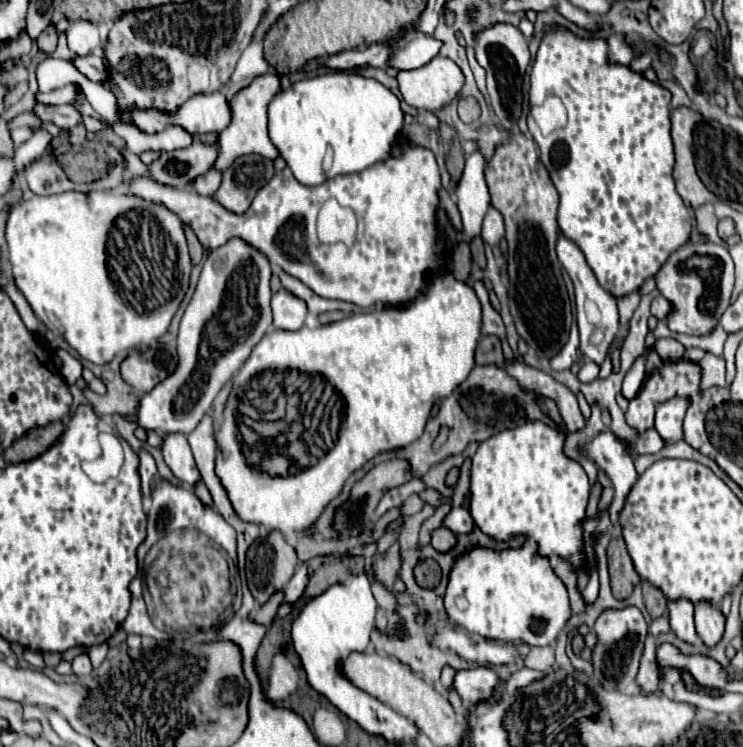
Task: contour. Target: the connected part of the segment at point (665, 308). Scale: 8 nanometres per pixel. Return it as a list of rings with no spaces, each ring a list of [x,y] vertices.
[[[657,296],[657,298],[651,302],[651,314],[653,314],[655,318],[659,318],[659,320],[665,320],[667,314],[669,314],[669,310],[671,310],[671,304],[669,304],[663,296]]]

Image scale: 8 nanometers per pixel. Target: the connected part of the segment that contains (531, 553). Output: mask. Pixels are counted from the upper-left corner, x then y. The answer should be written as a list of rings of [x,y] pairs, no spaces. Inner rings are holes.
[[[535,542],[503,550],[471,546],[465,554],[457,556],[449,572],[445,612],[451,622],[471,636],[523,642],[527,646],[551,644],[571,616],[565,584],[553,572],[549,558],[537,554]]]

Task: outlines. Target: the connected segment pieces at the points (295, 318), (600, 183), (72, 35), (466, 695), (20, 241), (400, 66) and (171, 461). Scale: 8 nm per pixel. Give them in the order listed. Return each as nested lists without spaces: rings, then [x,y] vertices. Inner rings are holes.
[[[281,288],[271,298],[273,308],[273,324],[281,330],[299,330],[307,318],[307,304],[305,300],[297,298],[289,290]]]
[[[561,24],[545,26],[531,70],[531,92],[557,94],[569,114],[567,124],[549,136],[543,136],[539,126],[527,118],[529,132],[539,146],[539,158],[559,192],[559,230],[581,248],[597,282],[609,294],[619,298],[639,290],[639,286],[661,268],[667,256],[689,240],[693,228],[691,210],[677,194],[671,176],[671,92],[629,66],[611,64],[607,40],[579,38]]]
[[[77,20],[71,22],[67,28],[67,40],[69,40],[69,48],[73,54],[89,54],[93,48],[97,48],[101,44],[101,36],[99,36],[99,28],[95,22],[85,22],[85,20]]]
[[[473,666],[469,670],[457,670],[453,678],[453,688],[459,692],[463,700],[469,700],[469,704],[477,704],[481,700],[487,700],[495,686],[499,682],[499,676],[487,668],[487,666]]]
[[[63,192],[53,196],[33,196],[11,210],[5,226],[5,240],[9,246],[15,284],[31,304],[35,316],[51,332],[61,334],[85,360],[95,364],[105,364],[121,350],[141,348],[151,340],[161,338],[189,286],[191,264],[181,218],[171,210],[165,212],[157,204],[149,206],[135,196],[119,192]],[[123,270],[131,270],[131,276],[127,278],[121,274]]]
[[[415,34],[409,40],[397,44],[395,54],[391,56],[389,64],[397,70],[411,70],[427,64],[431,58],[437,56],[441,48],[441,42],[437,42],[433,36]]]
[[[165,434],[161,452],[163,452],[165,464],[173,470],[173,474],[179,480],[187,482],[189,486],[193,486],[199,480],[199,470],[193,462],[185,434]]]

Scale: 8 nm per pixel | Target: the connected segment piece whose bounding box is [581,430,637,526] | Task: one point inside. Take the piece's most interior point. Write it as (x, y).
(610, 454)

